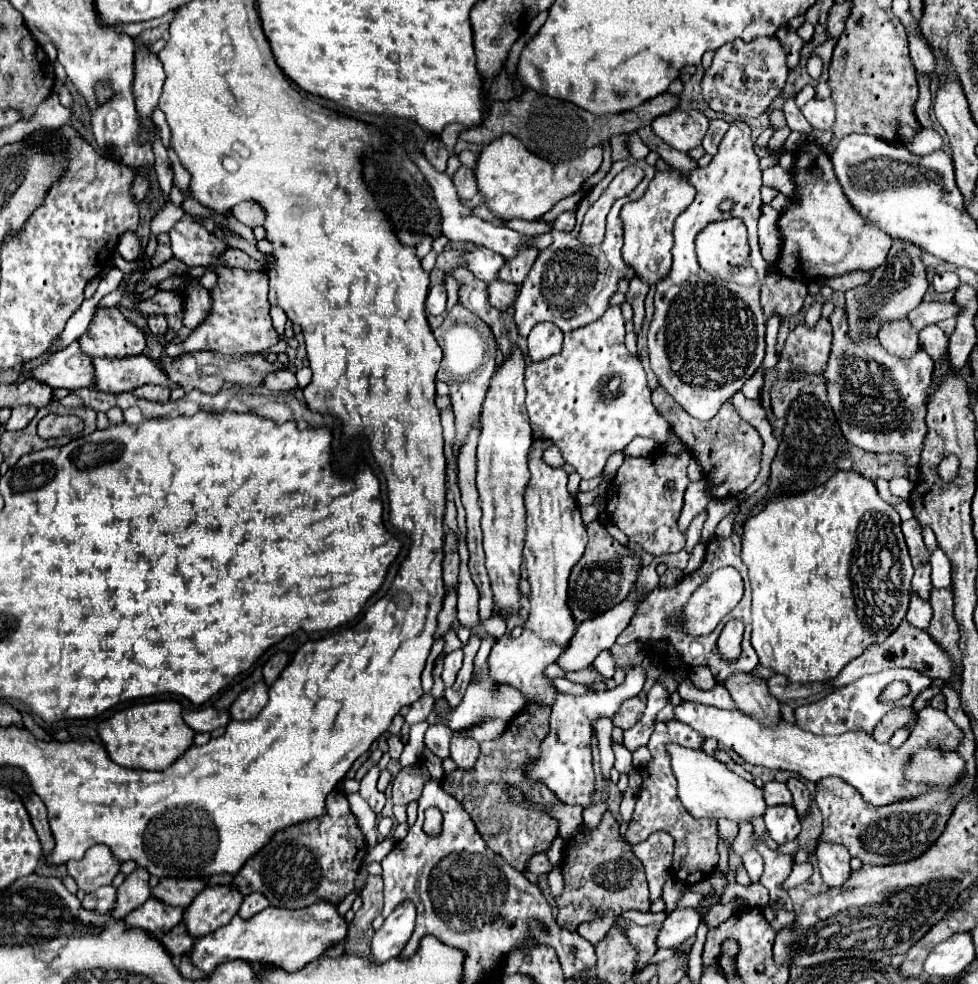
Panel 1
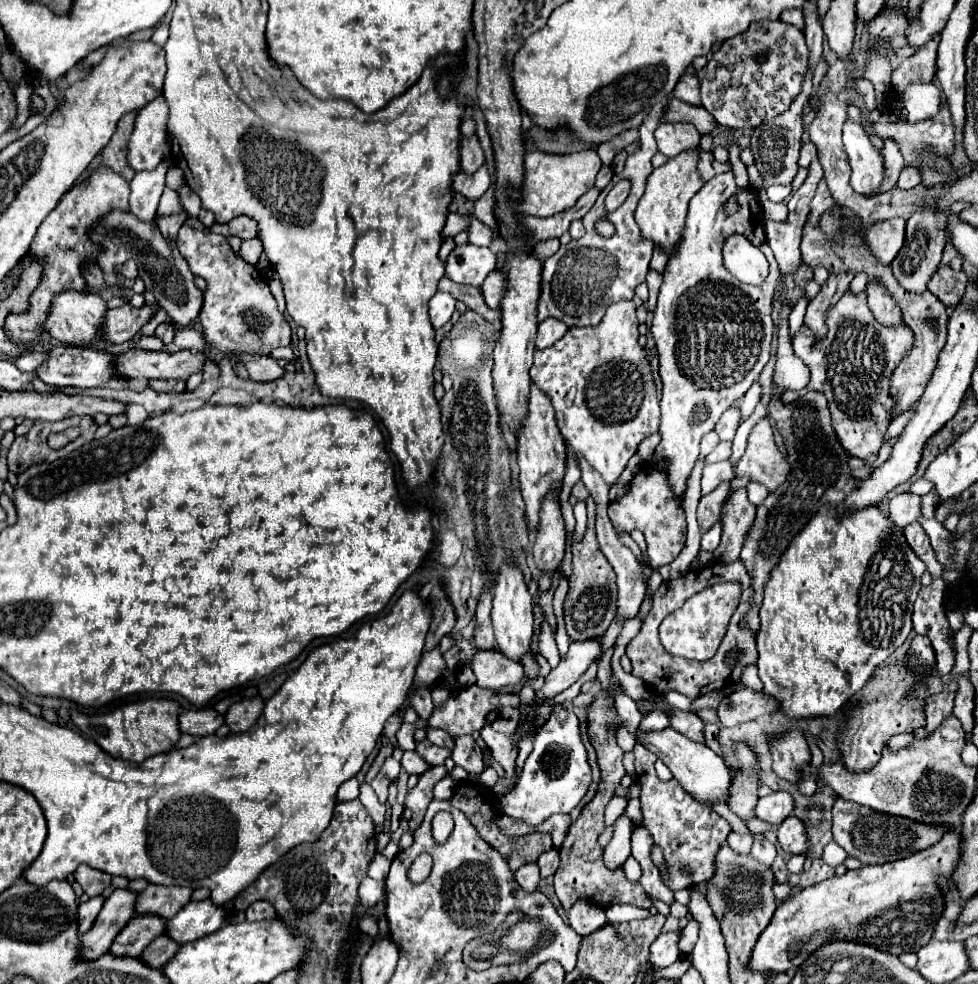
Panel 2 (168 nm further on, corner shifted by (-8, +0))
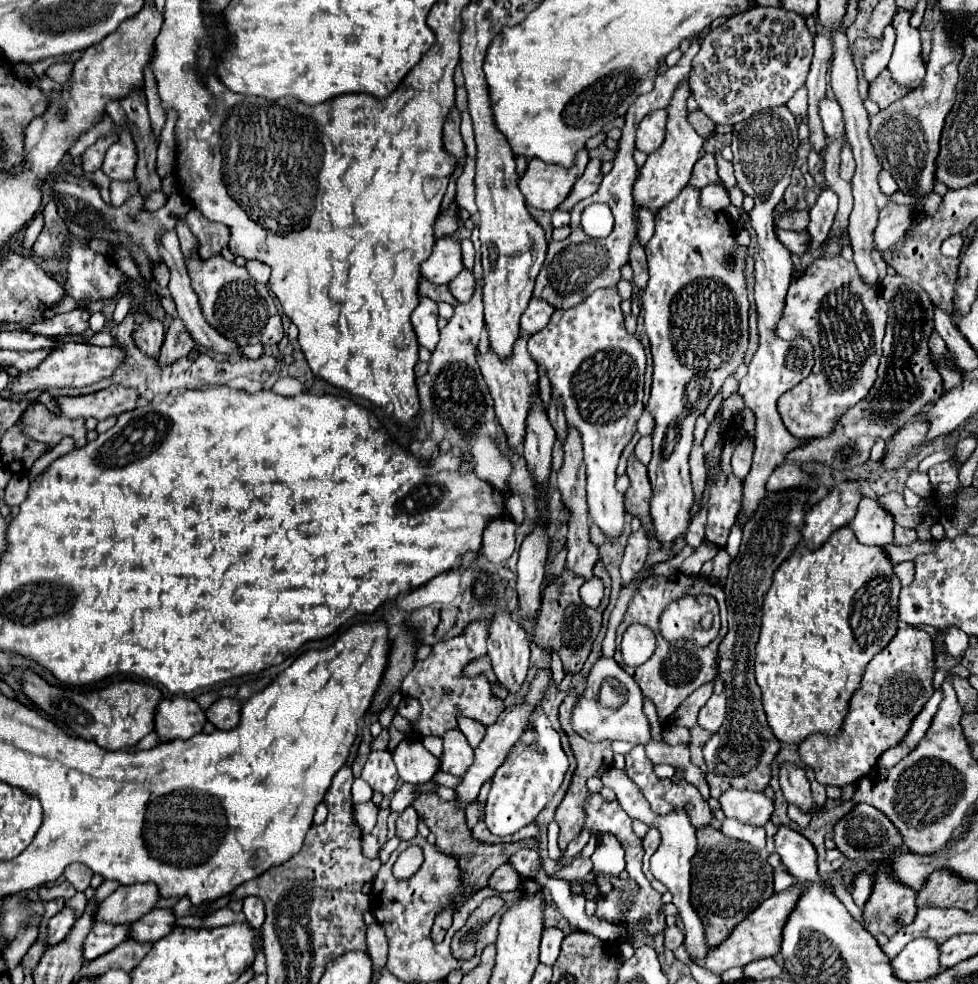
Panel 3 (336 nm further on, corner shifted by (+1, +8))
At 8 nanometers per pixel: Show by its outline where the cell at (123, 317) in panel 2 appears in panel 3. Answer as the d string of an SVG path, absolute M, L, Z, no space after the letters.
M71 310L65 314L51 314L47 320L41 320L39 324L31 324L27 328L31 334L43 334L43 336L77 336L89 328L89 312L87 310Z

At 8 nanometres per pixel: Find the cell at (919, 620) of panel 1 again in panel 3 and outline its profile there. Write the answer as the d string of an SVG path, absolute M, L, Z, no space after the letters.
M913 626L899 628L895 638L867 664L865 674L863 674L863 684L851 698L849 714L845 718L841 734L835 738L825 738L823 734L817 734L817 736L809 736L807 740L803 740L799 744L801 762L805 762L809 768L815 770L815 780L823 786L843 788L867 776L867 772L875 770L879 756L885 750L897 746L905 738L907 730L911 728L911 722L921 712L925 702L931 698L933 674L935 674L935 646L933 646L931 636L921 628L913 628Z

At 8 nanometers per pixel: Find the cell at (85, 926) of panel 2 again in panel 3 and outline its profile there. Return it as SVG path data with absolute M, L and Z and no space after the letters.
M63 908L57 916L53 916L49 922L47 922L47 938L45 938L45 946L55 946L59 944L67 934L69 930L73 928L75 924L75 912L71 908Z

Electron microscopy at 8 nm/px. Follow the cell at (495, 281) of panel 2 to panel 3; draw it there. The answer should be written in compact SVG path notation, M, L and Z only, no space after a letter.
M459 272L459 276L455 276L455 280L449 282L449 292L453 294L453 298L457 302L469 302L471 296L473 296L473 290L475 290L475 278L473 278L473 272Z

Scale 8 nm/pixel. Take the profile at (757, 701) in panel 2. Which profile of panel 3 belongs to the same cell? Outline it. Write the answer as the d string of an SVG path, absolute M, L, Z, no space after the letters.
M713 694L697 716L697 726L707 732L715 732L725 718L725 694Z

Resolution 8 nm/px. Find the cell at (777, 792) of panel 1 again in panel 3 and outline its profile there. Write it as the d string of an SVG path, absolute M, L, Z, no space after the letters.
M729 790L719 798L723 814L729 818L737 818L745 824L765 826L765 822L773 814L773 802L763 792L751 790Z

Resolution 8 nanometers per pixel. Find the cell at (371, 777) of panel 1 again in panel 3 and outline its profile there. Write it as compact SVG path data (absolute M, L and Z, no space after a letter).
M387 750L371 752L365 766L363 766L361 778L373 790L379 790L383 794L391 794L397 786L397 780L399 780L399 776L395 772L395 762L391 760L391 754Z

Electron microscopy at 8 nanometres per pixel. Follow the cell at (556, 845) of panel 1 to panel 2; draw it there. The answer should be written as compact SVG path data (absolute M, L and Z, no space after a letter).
M552 848L552 850L548 850L548 852L544 852L540 858L538 858L538 866L540 866L540 872L542 872L542 876L546 878L546 876L552 876L560 866L560 852L556 850L556 848Z

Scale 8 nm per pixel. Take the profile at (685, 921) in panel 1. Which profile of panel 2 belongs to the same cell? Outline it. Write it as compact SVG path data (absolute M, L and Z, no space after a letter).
M680 930L660 934L650 946L650 964L656 968L664 968L674 964L680 958Z

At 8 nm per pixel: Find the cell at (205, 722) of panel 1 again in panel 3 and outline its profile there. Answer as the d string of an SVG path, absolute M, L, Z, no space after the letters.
M185 696L163 698L155 710L155 732L161 742L189 740L199 734L205 724L205 714L195 700Z

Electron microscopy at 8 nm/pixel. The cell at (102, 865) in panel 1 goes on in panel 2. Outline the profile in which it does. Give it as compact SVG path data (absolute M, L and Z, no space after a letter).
M82 864L82 866L76 868L74 878L76 878L76 882L80 882L82 890L84 890L88 896L98 896L98 894L102 894L104 888L110 886L110 882L112 882L112 876L108 876L106 872L100 872L100 870L92 868L92 866L86 866L86 864Z

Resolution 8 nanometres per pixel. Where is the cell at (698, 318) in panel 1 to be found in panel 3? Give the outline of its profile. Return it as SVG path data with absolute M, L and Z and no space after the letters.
M683 188L683 192L663 206L655 216L655 234L647 242L647 262L649 262L649 284L643 290L641 302L645 310L645 330L651 340L653 354L653 386L647 410L655 418L653 432L653 458L647 466L651 482L651 502L649 512L653 518L655 540L661 546L671 546L681 538L691 524L691 506L695 502L695 492L689 476L689 452L693 446L693 426L697 416L701 416L709 400L721 390L727 376L735 374L737 366L745 358L747 350L747 290L743 280L745 250L737 250L735 268L723 264L725 254L735 244L735 230L723 212L699 208L699 190Z

